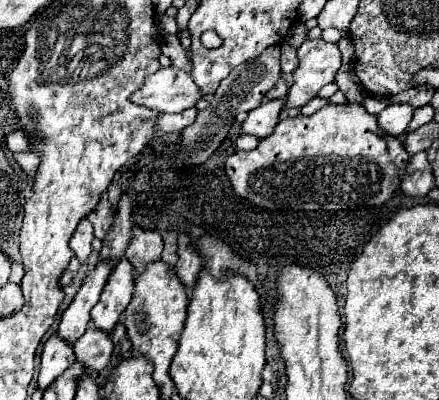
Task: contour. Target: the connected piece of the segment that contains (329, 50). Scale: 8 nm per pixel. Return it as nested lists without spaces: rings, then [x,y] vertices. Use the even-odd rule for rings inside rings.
[[[307,39],[299,49],[299,65],[293,71],[293,85],[285,99],[285,109],[301,109],[319,89],[335,79],[341,67],[341,53],[335,43],[325,43],[323,39]]]

